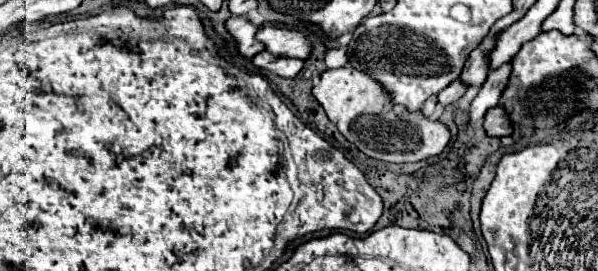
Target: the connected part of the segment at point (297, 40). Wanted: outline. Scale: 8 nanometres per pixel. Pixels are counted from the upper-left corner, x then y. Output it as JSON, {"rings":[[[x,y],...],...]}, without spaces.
{"rings":[[[264,26],[258,32],[258,40],[266,44],[266,50],[278,54],[282,58],[310,58],[312,44],[308,34],[294,28],[278,28],[278,26]]]}

